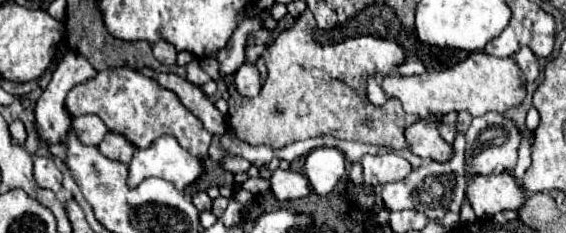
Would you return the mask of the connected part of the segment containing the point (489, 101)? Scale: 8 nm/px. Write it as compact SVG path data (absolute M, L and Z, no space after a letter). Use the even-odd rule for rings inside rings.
M471 52L451 66L439 70L429 68L419 76L401 76L397 72L391 72L383 76L381 88L387 98L397 98L407 114L425 120L439 120L449 112L461 110L471 112L471 116L505 112L517 106L525 96L525 82L513 58L497 58L485 52Z

